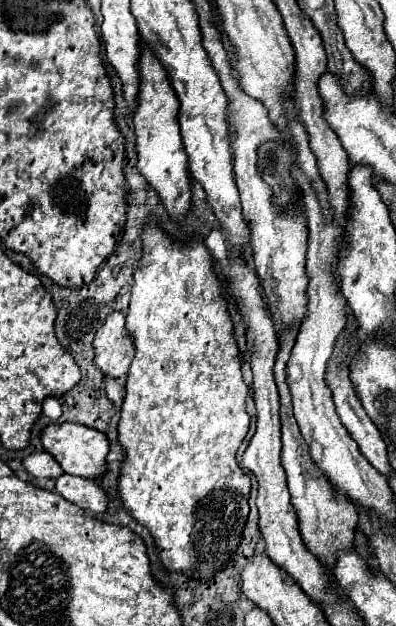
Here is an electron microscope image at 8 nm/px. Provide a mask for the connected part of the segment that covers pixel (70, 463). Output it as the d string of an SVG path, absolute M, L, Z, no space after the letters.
M72 422L50 424L42 432L42 444L44 444L44 450L56 458L56 462L62 466L62 470L66 474L82 476L88 480L96 480L106 474L106 456L110 452L110 442L108 442L106 434L102 434L94 428L88 428L82 424L72 424Z

